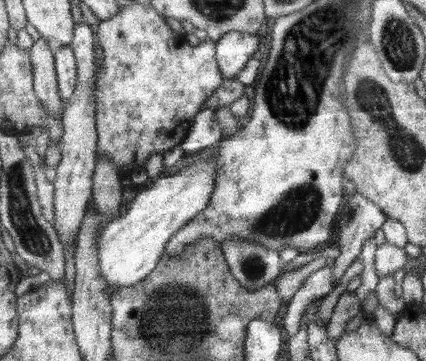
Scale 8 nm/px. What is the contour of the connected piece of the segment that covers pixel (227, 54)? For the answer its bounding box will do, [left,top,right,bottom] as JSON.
[217,32,258,80]

